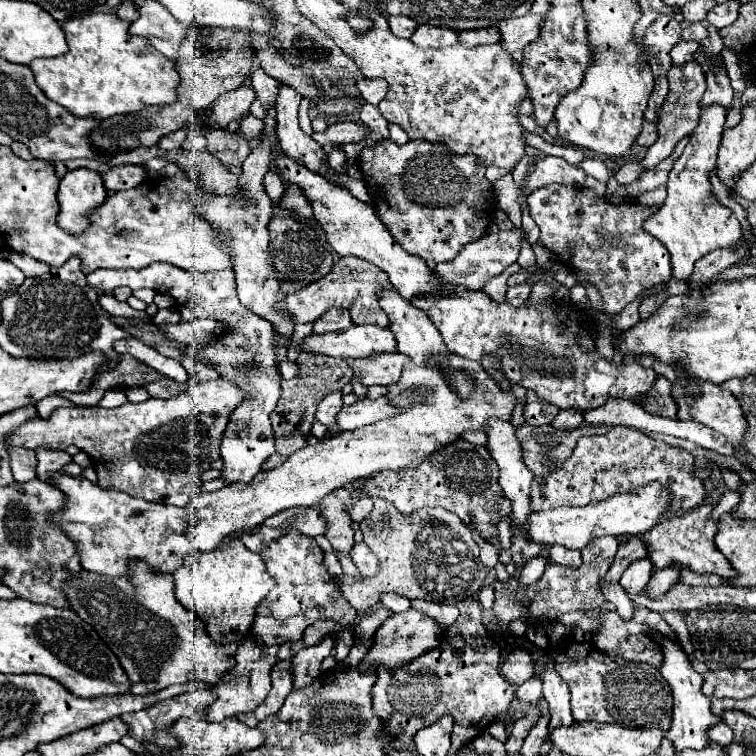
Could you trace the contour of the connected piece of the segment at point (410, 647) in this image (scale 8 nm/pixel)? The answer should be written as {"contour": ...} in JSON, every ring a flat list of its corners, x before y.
{"contour":[[407,609,403,613,391,615,375,633,373,645,367,649,365,659,359,663,359,671,369,671,373,667,385,667,385,669,395,669,411,663,413,659,421,657,427,653,435,643,439,643,439,635,443,635,445,629,441,629,431,617,427,617,421,611]]}

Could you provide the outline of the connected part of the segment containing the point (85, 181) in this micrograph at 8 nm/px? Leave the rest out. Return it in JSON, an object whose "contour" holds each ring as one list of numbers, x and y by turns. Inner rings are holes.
{"contour":[[75,169,61,179,57,199,61,205,57,225,71,235,79,235,91,227,91,215,105,203,107,191,99,173]]}

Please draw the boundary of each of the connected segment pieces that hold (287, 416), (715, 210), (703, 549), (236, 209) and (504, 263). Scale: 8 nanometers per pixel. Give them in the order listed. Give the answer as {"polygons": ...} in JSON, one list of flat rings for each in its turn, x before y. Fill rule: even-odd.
{"polygons":[[[303,351,297,357,297,365,301,369,301,377,282,381,281,399,275,407,275,411,271,413,271,423,273,423,273,431,275,431,275,447,277,447,277,453,281,453,281,455,291,455,291,453,295,453,295,449,303,449,307,445,307,437,311,433,319,401,333,391,341,391,343,385,349,383,353,377,353,371,347,365,347,361,343,361,339,357]],[[707,107,701,111,701,121,691,135,691,163,677,159,667,183,667,199,645,223,643,229,659,239,667,251,671,253,671,267,675,279,689,279,693,271,693,263,719,247,733,247,743,237,741,225,733,211,721,205,711,187,711,171,715,169,717,151,723,141,725,131,725,115,723,107],[691,167,691,169,689,169]],[[699,505,691,511,671,515,657,523,653,529,649,529,643,535,637,535,645,547,647,547,647,559,657,567,667,567,671,563,679,563,681,567,689,567,697,573,717,573,723,579,735,577,735,571,727,563,727,559,721,555,721,551,715,547,713,537,717,531,717,521,709,517,713,505]],[[263,143,261,147,255,147,249,157,243,163,243,171,239,175,237,193,229,197,209,197,195,203,197,215,201,213,203,219,207,219,211,225,215,223,215,229,221,231,221,237,231,241,231,255,235,259,235,277,237,277,237,293,239,301,251,309,253,313,265,317,271,321,275,331,281,335,281,339,289,339,295,329,295,321,287,311,281,311,277,303,285,299,285,293,281,291,281,277,279,271,273,267,273,253,271,253,271,239,267,225,273,217,273,203,267,197,263,189,263,175,271,167,271,147]],[[513,229,513,231,499,231,499,233,491,233,485,235,485,239,479,241,471,241,463,247,463,251,447,263,439,263,435,267,435,277,439,277,439,281,443,283,441,289,447,289,447,295,451,291,455,291,457,287,467,287,471,291,483,289,483,285,491,279,497,277,499,273,503,273,509,265,513,265,517,261,519,255,519,243,523,239,523,229]]]}

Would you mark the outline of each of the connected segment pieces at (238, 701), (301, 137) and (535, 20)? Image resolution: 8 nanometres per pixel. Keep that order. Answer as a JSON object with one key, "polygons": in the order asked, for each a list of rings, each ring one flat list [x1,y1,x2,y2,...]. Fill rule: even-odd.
{"polygons":[[[245,637,237,649,237,661,239,661,237,671,226,673,223,679,215,685,217,699,209,707,205,707,207,721,219,723,227,717,237,717,241,713,249,713,257,705,261,705,263,699,267,697,269,689,271,689,271,667,277,663,277,647,255,647,255,643,247,643,247,637],[255,657,259,657,259,661],[239,669,243,669,243,671,239,671]],[[279,85,279,95,277,95,277,101,275,101,279,145,283,147,283,151,287,151,291,157,299,159,311,171,317,171,319,175,337,183,337,177,333,175,333,171,323,161,325,151,313,141,313,137,305,135,299,127,297,109,299,109,301,99,303,97,293,87]],[[527,13,523,17,515,17,515,19,505,19,503,23,499,23,499,31,501,31,499,45,507,53,525,49,539,35,541,23,543,23,543,17,533,15,533,13]]]}

